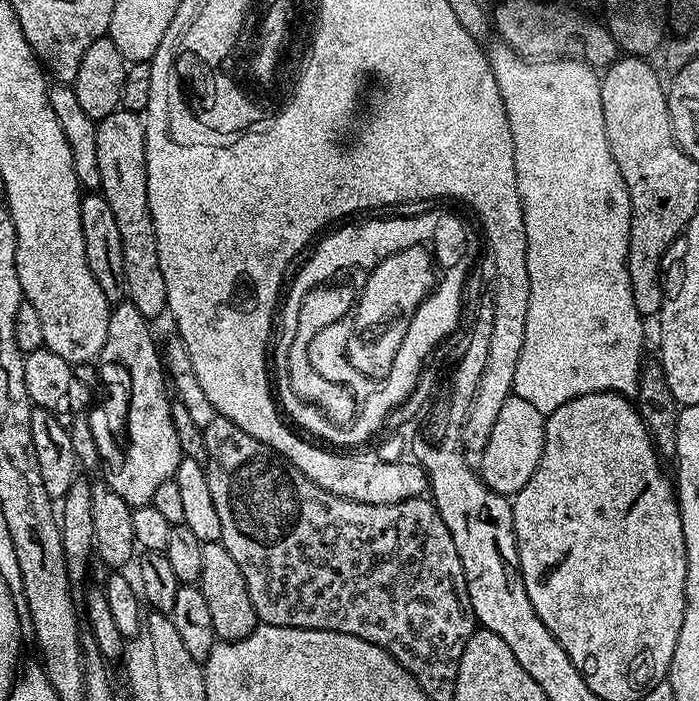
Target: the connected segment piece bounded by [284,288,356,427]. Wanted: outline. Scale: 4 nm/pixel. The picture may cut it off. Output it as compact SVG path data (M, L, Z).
M352 288L319 289L319 291L313 292L304 301L301 311L298 312L296 325L298 326L297 333L299 333L299 336L294 338L293 345L287 348L285 353L287 356L284 370L290 374L290 382L293 383L295 392L300 398L316 407L324 416L330 418L332 422L340 427L351 425L355 419L355 401L350 397L349 393L339 388L339 385L330 385L314 371L314 368L310 366L308 349L310 347L309 341L311 341L315 332L326 328L329 323L334 323L340 318L349 315L354 303Z

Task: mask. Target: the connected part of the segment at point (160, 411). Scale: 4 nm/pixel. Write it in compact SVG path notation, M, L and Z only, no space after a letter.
M112 330L106 336L106 346L98 354L98 380L104 383L104 405L100 416L91 417L93 436L97 442L99 459L102 461L102 480L117 494L117 501L133 506L151 505L154 490L162 482L173 479L182 459L180 436L176 433L176 420L172 417L173 397L166 379L165 361L162 359L158 341L151 331L118 332Z

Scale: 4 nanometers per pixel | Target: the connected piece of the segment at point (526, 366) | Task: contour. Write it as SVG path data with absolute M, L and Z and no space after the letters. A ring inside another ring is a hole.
M496 42L493 48L487 49L490 70L494 72L494 78L498 82L498 90L502 94L502 106L506 106L506 118L510 122L510 138L514 140L514 174L518 178L518 194L522 202L522 214L526 226L526 274L530 274L530 307L526 310L526 338L522 338L522 354L518 354L518 367L514 369L513 393L518 398L524 398L540 412L545 414L558 410L566 402L578 398L582 394L594 394L595 392L617 392L619 396L635 397L636 388L639 386L639 376L644 356L644 324L645 317L641 316L638 306L634 306L634 294L630 290L630 274L628 273L628 243L630 242L630 218L632 207L630 206L630 194L626 190L626 182L618 170L618 162L614 162L614 154L610 154L610 142L606 142L606 122L602 118L602 94L600 93L600 76L595 72L591 63L580 58L525 58L518 55L509 44Z

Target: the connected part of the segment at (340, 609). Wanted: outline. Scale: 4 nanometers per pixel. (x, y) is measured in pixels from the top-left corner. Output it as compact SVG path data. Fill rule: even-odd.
M216 415L213 421L202 429L202 436L204 452L208 455L206 471L210 482L210 494L214 497L214 507L218 510L218 518L222 522L219 541L224 544L242 570L246 590L249 591L250 602L253 603L254 616L259 623L279 628L305 628L354 634L366 642L374 642L374 646L382 646L382 650L386 650L391 656L402 648L418 648L418 670L458 670L462 650L466 650L466 642L472 637L473 632L477 631L478 621L472 609L454 538L450 538L450 530L446 522L442 522L442 514L438 514L431 499L415 496L393 504L371 504L354 502L350 498L330 494L322 490L322 486L310 482L310 478L302 474L302 470L295 468L290 461L282 459L277 452L270 450L270 446L258 442L258 438L250 438L246 430L238 430L238 426L234 426L234 422L230 422L225 416Z

